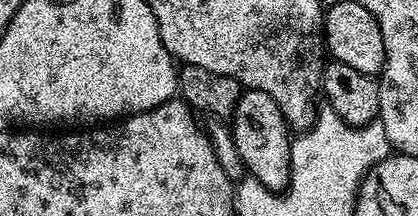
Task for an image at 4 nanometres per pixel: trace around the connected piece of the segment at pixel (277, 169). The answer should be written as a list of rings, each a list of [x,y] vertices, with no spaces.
[[[244,89],[241,92],[236,110],[230,118],[230,128],[234,147],[238,147],[238,155],[242,155],[244,168],[262,187],[275,193],[282,193],[290,183],[290,126],[282,115],[278,103],[266,95],[266,91]]]

